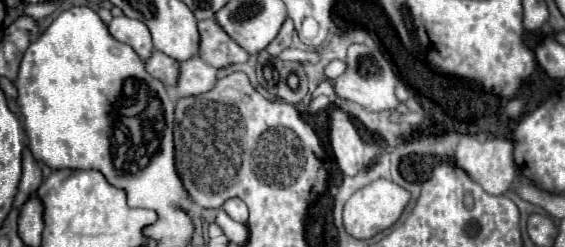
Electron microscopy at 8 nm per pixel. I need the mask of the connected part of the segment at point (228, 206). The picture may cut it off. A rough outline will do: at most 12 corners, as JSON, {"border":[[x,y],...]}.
{"border":[[230,198],[224,210],[236,222],[248,220],[248,208],[240,198]]}

